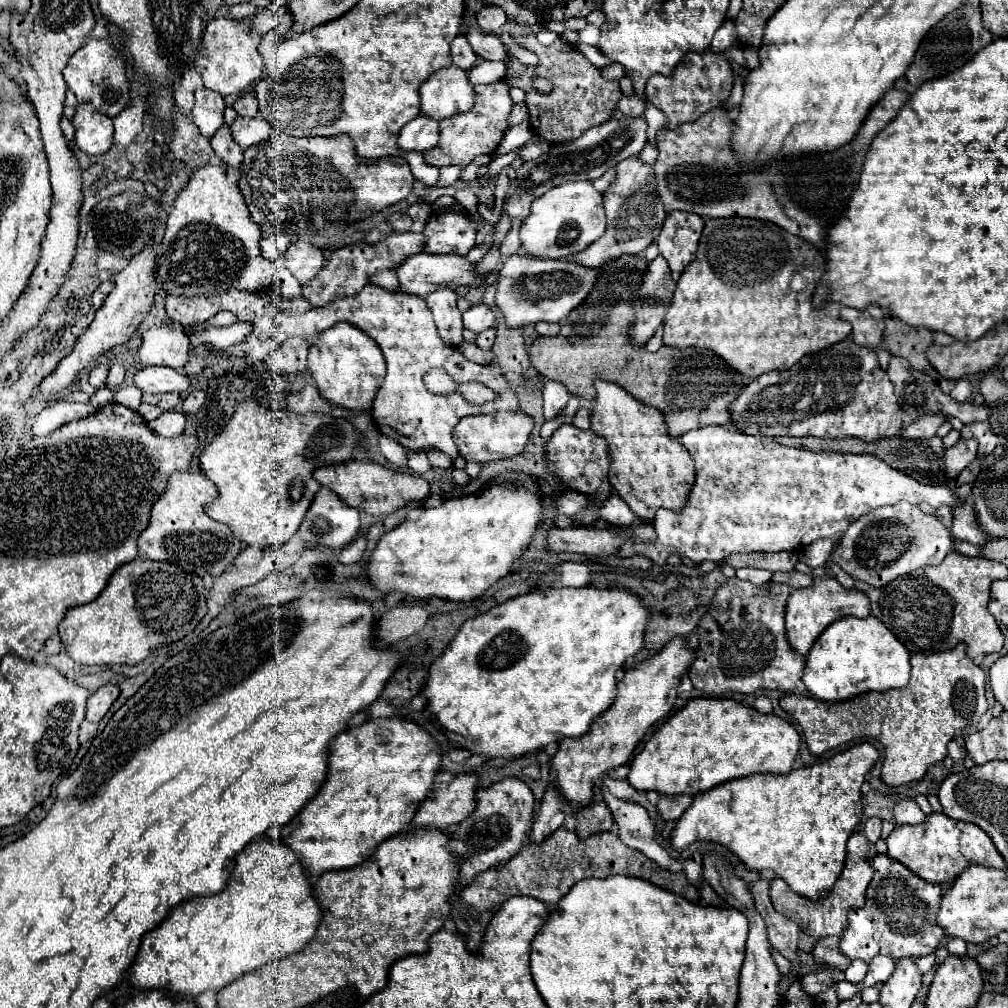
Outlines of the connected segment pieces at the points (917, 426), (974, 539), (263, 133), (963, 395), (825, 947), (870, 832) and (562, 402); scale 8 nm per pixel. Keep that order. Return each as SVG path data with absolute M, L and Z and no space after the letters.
M924 415L906 427L902 431L902 437L904 439L930 439L936 435L942 423L944 423L942 415Z
M966 501L966 505L956 507L952 511L952 515L954 515L952 535L956 539L962 539L962 541L968 541L968 543L974 543L974 545L984 545L986 543L986 535L980 533L980 527L978 527L978 523L974 519L972 503Z
M236 117L232 123L232 135L242 149L248 149L270 137L270 125L260 117Z
M964 377L964 379L960 379L958 383L956 383L956 387L952 389L952 393L950 393L950 397L952 399L956 399L956 401L968 401L970 399L970 395L972 395L972 383Z
M826 937L826 939L818 939L814 949L812 949L812 955L814 955L814 961L822 967L828 967L828 969L838 969L838 971L846 971L846 967L850 965L852 959L848 959L844 953L840 953L838 949L838 943L840 939L838 937Z
M872 817L872 819L866 819L862 831L870 843L876 843L880 839L880 829L882 829L882 821L878 817Z
M546 381L542 393L544 393L544 419L550 421L550 419L558 417L558 413L566 407L570 393L564 385L560 385L556 381Z

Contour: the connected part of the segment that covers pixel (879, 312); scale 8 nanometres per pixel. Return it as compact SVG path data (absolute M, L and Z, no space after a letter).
M844 307L840 311L840 317L852 323L852 339L860 347L874 349L880 345L882 333L884 333L884 317L886 317L884 309L870 307L868 311L854 311Z

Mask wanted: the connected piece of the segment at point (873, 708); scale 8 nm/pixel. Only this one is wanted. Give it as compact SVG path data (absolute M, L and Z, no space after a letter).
M964 643L956 645L950 651L944 653L916 653L912 655L912 679L904 689L890 689L884 693L866 693L860 697L854 697L850 701L840 701L840 703L826 703L818 701L814 697L804 697L804 695L784 695L780 699L780 707L790 713L802 727L806 745L812 755L822 755L828 749L834 749L850 739L862 739L862 737L872 737L884 745L884 765L880 779L886 785L904 785L910 781L920 781L930 765L940 763L948 751L946 745L952 741L954 733L958 729L964 729L970 723L978 723L980 717L986 713L988 703L986 703L986 677L984 671L974 665L966 657L966 647Z

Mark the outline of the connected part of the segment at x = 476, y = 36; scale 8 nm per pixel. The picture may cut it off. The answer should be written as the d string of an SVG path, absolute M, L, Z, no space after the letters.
M468 27L466 37L468 37L468 43L472 45L472 49L476 51L476 55L480 55L482 59L486 59L486 61L504 61L506 59L504 43L500 41L498 35L490 35L476 27Z

